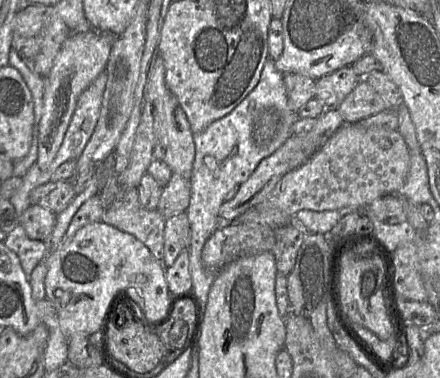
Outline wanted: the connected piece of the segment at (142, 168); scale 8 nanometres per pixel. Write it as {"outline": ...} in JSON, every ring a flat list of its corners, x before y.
{"outline":[[157,53,153,58,144,88,141,119,136,130,130,162,125,171,118,175,118,182,138,188,149,165,156,160,165,162,173,173,190,180,195,154,195,142,189,121,176,97,166,86,165,68,161,57]]}

